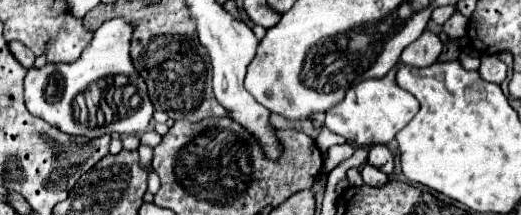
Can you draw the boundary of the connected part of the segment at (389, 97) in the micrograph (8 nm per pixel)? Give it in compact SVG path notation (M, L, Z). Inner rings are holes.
M395 65L385 77L381 79L365 79L357 85L353 85L345 99L327 111L327 119L325 119L325 127L337 135L343 135L349 143L357 145L357 147L371 147L371 145L387 145L389 141L395 139L397 131L401 131L419 111L419 103L417 99L401 89L395 81L395 73L401 65Z

